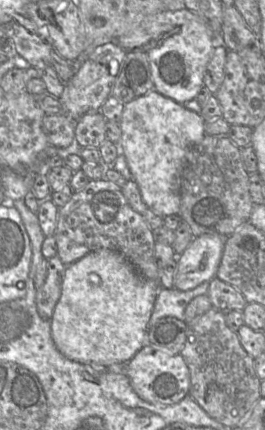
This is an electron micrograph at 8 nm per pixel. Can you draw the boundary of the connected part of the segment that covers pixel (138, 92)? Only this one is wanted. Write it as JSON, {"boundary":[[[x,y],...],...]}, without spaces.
{"boundary":[[[141,48],[126,51],[111,95],[126,104],[152,89],[154,89],[154,83],[148,52]]]}

